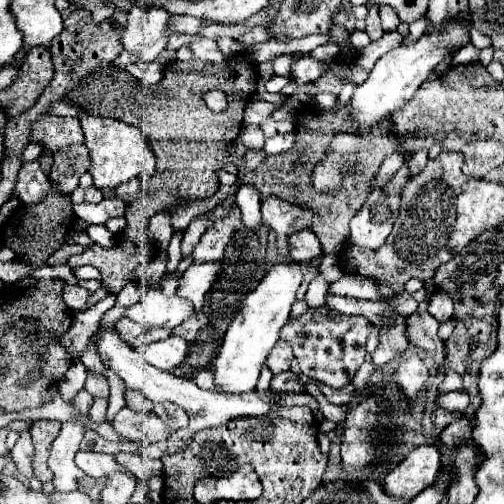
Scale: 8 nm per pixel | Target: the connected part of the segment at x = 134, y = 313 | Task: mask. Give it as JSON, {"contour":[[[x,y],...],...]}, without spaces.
{"contour":[[[150,288],[144,298],[140,298],[138,304],[126,310],[126,316],[138,324],[144,326],[168,326],[176,328],[188,318],[196,314],[190,300],[184,300],[180,296],[166,298],[160,290]]]}

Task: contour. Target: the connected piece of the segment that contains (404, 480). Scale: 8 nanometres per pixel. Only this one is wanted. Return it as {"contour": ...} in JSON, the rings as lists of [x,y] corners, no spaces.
{"contour":[[[432,444],[412,448],[404,460],[386,476],[384,490],[390,496],[412,500],[424,488],[432,486],[442,468],[440,452]]]}

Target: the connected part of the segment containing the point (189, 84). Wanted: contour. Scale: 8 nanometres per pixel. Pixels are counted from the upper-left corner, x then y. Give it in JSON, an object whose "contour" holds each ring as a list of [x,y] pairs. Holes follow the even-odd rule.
{"contour":[[[236,54],[224,62],[224,66],[216,66],[204,60],[188,60],[188,62],[170,62],[164,66],[162,80],[154,86],[146,86],[138,82],[128,70],[108,64],[90,72],[86,78],[72,88],[66,98],[72,106],[78,106],[90,116],[116,118],[120,122],[128,122],[140,126],[146,140],[156,156],[156,172],[146,182],[148,192],[138,198],[134,204],[126,208],[126,230],[118,234],[114,248],[106,250],[102,246],[86,248],[82,254],[76,254],[68,260],[70,268],[80,266],[96,266],[102,274],[102,282],[110,292],[118,294],[128,282],[130,274],[136,266],[150,262],[154,255],[154,246],[146,234],[148,222],[154,214],[166,210],[172,212],[182,200],[188,198],[210,198],[216,194],[218,170],[226,162],[234,162],[240,172],[244,172],[244,158],[236,158],[230,154],[232,142],[238,138],[238,130],[242,126],[242,114],[246,100],[250,100],[250,88],[256,86],[258,74],[256,64],[246,54]],[[218,89],[228,94],[228,108],[222,112],[212,112],[204,104],[204,95],[210,90]]]}

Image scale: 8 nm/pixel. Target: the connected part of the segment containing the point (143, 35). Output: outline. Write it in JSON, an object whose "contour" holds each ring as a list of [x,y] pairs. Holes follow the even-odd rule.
{"contour":[[[132,6],[128,14],[128,24],[122,36],[122,44],[128,52],[138,54],[143,62],[151,62],[165,49],[178,50],[182,46],[189,46],[195,37],[179,35],[179,47],[163,47],[163,40],[178,46],[178,39],[170,39],[166,33],[166,25],[172,14],[162,8],[144,8]],[[170,40],[170,41],[169,41]]]}

